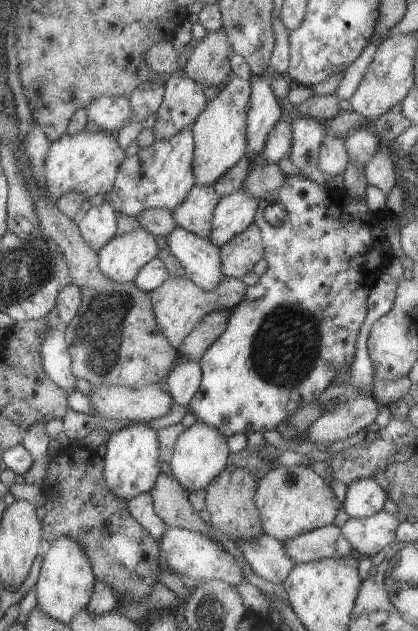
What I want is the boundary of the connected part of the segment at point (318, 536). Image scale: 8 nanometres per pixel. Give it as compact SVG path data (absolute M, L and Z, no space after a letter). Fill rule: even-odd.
M324 525L313 531L283 541L286 556L294 563L317 561L328 557L345 557L354 554L350 543L336 525Z

